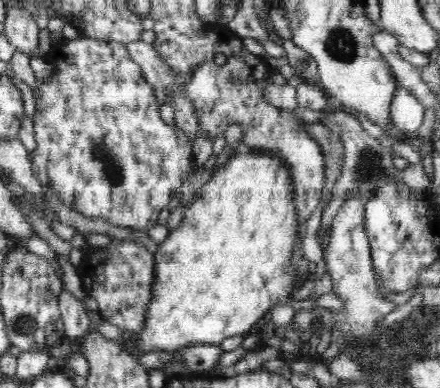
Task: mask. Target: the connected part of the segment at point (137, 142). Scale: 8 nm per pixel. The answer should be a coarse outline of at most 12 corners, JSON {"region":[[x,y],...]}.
{"region":[[57,36],[33,175],[117,228],[189,181],[125,44]]}

